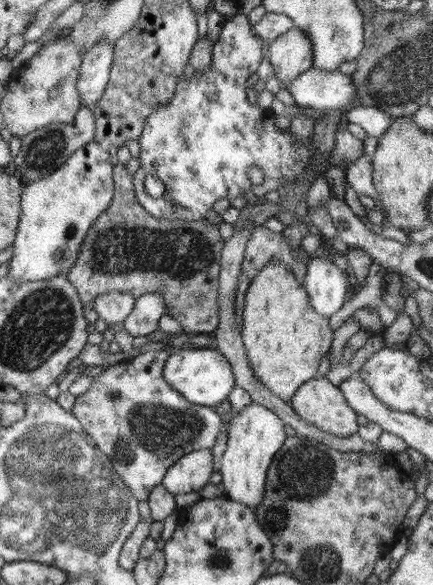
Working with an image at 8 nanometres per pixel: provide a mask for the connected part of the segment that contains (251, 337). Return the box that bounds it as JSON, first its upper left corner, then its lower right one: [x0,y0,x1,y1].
[242,261,332,403]

